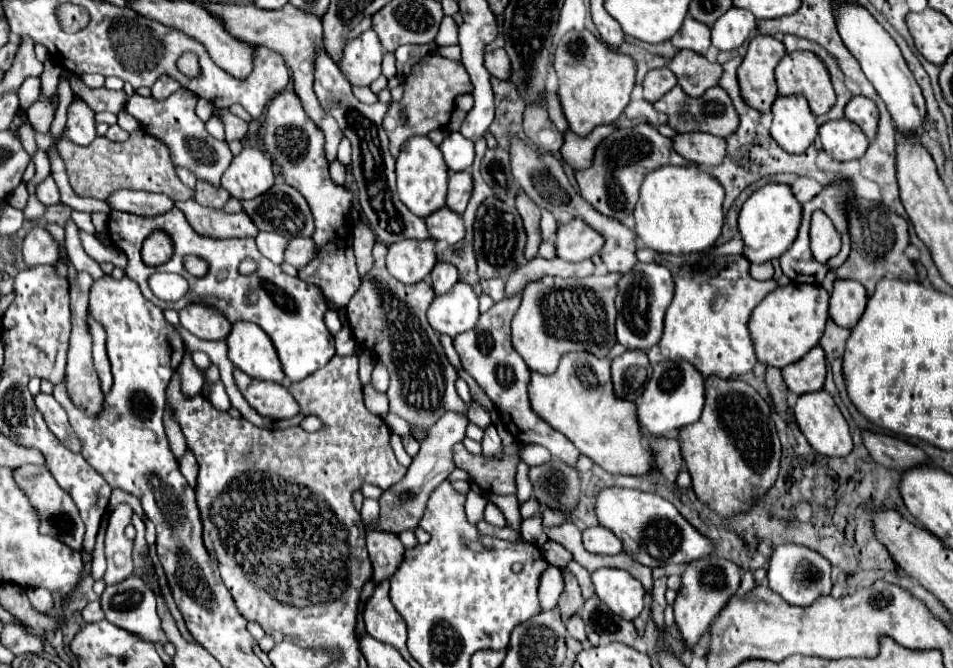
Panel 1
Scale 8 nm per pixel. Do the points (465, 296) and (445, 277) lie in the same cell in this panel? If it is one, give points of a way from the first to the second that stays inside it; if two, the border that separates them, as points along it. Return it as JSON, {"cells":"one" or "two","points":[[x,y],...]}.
{"cells":"two","points":[[436,296],[445,295],[445,293],[449,293],[449,291],[453,289],[453,287],[459,282]]}

